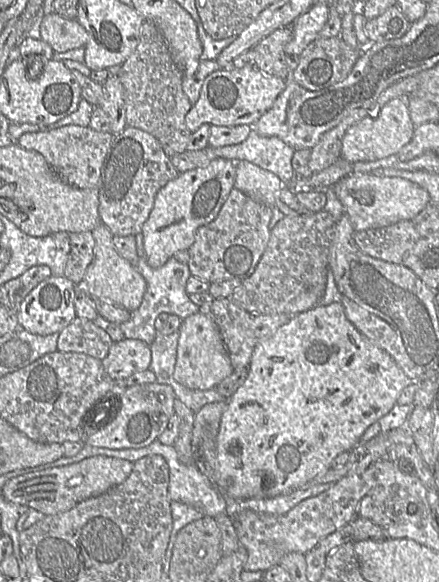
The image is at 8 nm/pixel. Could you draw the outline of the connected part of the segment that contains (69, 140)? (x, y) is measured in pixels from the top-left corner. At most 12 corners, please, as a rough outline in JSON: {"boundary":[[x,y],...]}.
{"boundary":[[67,125],[17,144],[67,184],[98,188],[112,132]]}

